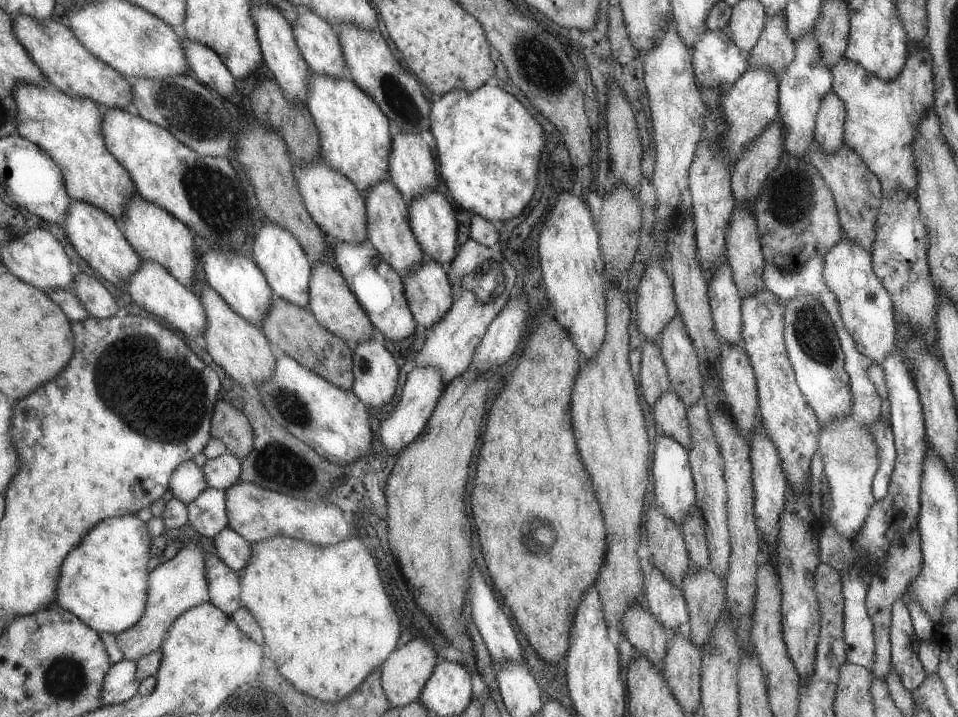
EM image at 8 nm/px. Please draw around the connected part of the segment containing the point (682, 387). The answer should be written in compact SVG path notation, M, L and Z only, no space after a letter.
M679 313L665 325L663 332L659 336L660 353L663 356L665 366L668 369L668 381L674 393L681 399L681 402L688 408L694 405L703 397L703 370L693 346L692 339L689 338L684 321Z

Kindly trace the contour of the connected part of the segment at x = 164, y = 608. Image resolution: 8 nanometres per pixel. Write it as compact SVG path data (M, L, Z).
M201 536L197 539L189 539L183 547L179 548L173 558L159 563L149 573L148 596L143 616L131 628L116 636L125 659L135 662L138 658L159 649L169 626L181 613L195 605L207 602L205 556L208 556L214 549L211 539L201 538Z

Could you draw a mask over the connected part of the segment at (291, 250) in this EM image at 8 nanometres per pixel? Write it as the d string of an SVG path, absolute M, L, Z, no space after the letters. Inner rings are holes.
M263 223L251 244L253 261L263 272L273 294L298 307L308 306L308 280L312 274L311 264L305 258L297 238L275 223Z

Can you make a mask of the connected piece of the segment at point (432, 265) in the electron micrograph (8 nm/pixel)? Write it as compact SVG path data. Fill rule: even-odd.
M429 257L405 274L405 298L419 326L431 328L451 308L455 295L449 283L443 268Z

